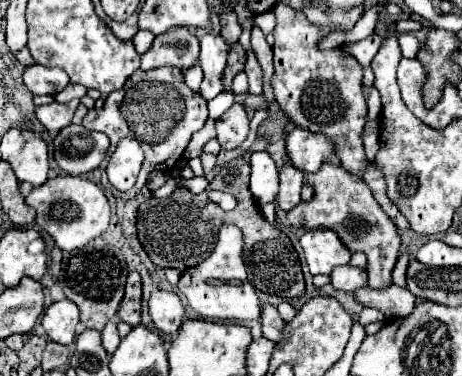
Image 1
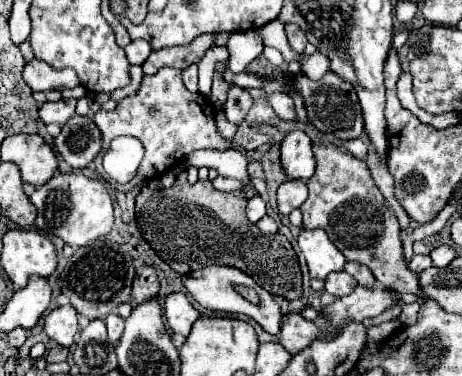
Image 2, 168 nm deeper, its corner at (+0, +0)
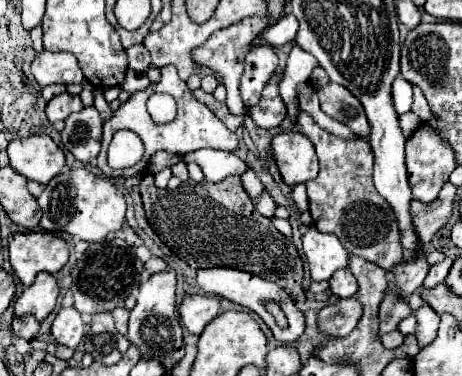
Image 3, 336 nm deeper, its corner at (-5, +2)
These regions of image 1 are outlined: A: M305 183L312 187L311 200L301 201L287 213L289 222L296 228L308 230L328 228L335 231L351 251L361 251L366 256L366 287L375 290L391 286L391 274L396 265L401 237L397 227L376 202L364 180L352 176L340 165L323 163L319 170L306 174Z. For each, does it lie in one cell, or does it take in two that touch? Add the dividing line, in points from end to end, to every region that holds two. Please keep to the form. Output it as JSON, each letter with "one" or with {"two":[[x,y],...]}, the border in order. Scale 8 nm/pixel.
{"A":"one"}

